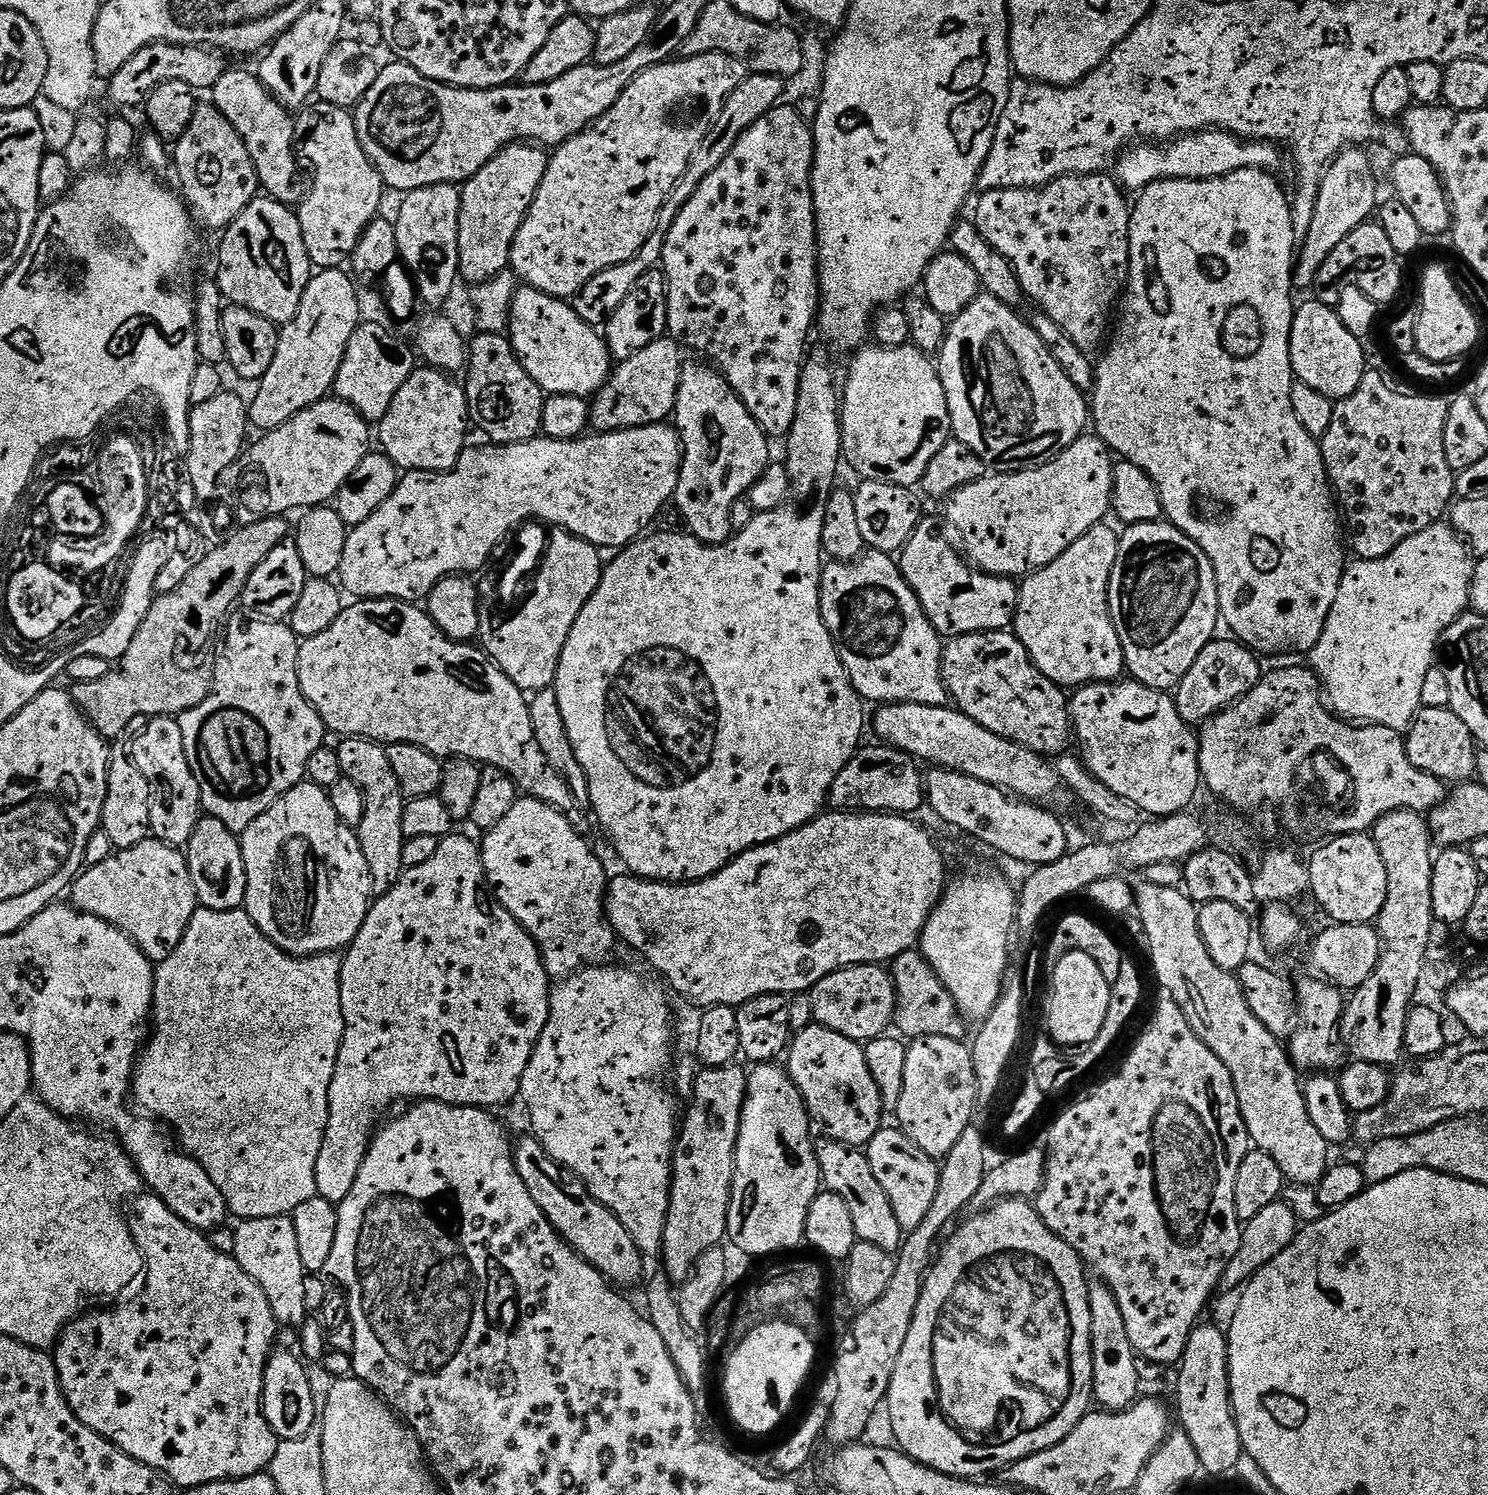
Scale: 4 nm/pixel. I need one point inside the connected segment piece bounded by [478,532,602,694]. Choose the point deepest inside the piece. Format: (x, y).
(528, 648)

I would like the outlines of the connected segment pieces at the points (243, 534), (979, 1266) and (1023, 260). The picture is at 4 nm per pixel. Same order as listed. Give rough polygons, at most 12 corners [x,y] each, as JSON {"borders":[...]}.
{"borders":[[[284,516],[237,527],[72,701],[101,736],[211,694],[207,648]],[[1027,1199],[945,1242],[890,1378],[961,1478],[1094,1404],[1090,1276]],[[1111,175],[999,188],[977,230],[1078,350],[1105,343],[1132,209]]]}

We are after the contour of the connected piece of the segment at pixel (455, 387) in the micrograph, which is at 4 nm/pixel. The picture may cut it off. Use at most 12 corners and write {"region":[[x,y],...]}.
{"region":[[417,367],[378,421],[397,469],[450,472],[468,440],[464,384]]}

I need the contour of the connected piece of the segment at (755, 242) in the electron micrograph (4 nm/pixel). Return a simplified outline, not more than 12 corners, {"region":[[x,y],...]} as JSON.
{"region":[[771,108],[678,210],[667,335],[770,438],[818,316],[816,139]]}

